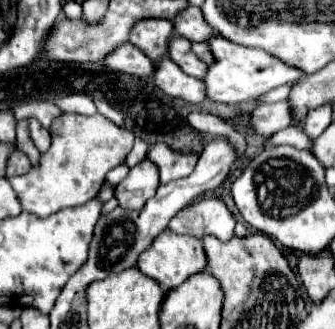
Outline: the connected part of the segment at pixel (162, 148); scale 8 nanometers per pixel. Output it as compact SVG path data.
M155 143L149 147L147 157L159 165L161 183L169 183L193 173L197 153L177 153L165 143Z

